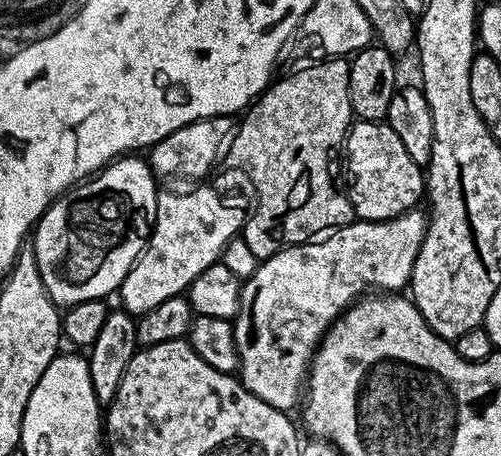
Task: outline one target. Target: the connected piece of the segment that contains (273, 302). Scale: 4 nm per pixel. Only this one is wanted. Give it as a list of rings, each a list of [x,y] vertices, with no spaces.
[[[420,210],[404,212],[389,220],[357,219],[345,228],[329,231],[319,242],[294,244],[281,248],[273,256],[263,257],[257,263],[254,274],[241,283],[238,310],[232,320],[234,342],[240,355],[240,383],[252,389],[254,395],[262,397],[272,408],[292,410],[295,404],[297,407],[302,400],[302,389],[310,372],[312,358],[320,347],[324,333],[365,294],[373,290],[396,294],[409,287],[414,258],[418,258],[427,229],[427,215]]]

